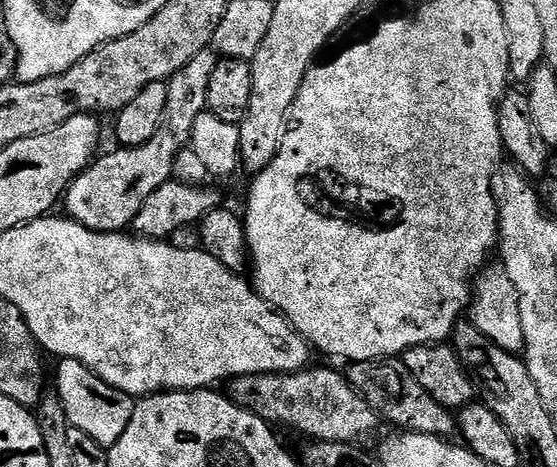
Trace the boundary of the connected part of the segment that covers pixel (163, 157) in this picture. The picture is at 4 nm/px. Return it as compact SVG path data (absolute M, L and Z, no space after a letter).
M212 49L204 50L195 56L195 60L191 60L191 64L187 64L187 68L169 79L165 115L155 136L151 136L147 144L116 148L110 154L102 153L88 170L82 170L74 178L63 199L64 213L68 217L95 232L115 234L132 227L139 208L147 204L147 196L173 178L175 156L189 146L195 120L206 113L207 84L211 84L211 72L215 72L218 60L218 55Z

